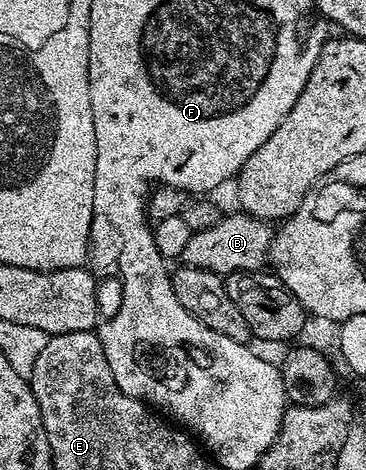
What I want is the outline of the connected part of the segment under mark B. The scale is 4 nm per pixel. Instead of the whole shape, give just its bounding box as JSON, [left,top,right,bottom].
[180,214,274,277]

